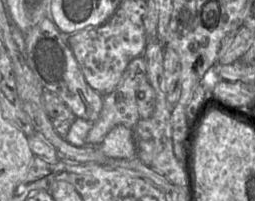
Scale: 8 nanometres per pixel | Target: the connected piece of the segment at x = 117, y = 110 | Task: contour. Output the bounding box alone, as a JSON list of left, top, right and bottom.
[86,56,147,146]

